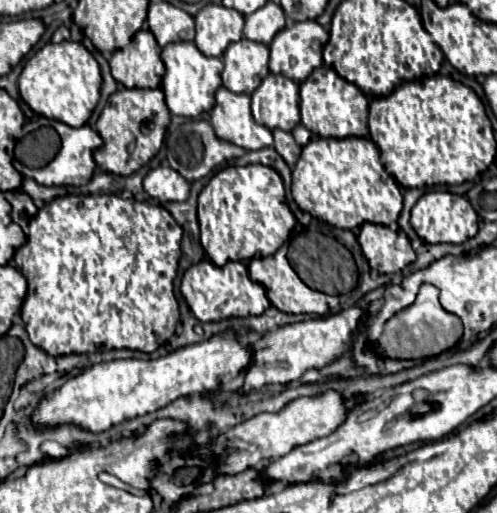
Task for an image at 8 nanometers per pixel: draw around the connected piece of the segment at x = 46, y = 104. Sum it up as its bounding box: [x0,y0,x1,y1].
[18,40,102,126]

